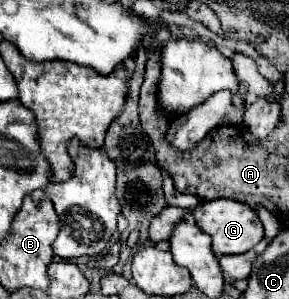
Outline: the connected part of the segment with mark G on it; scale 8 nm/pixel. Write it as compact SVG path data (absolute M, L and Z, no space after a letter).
M216 198L216 200L210 200L210 202L202 202L194 210L194 218L196 218L198 228L212 238L212 252L216 256L248 252L264 236L264 228L258 220L258 214L250 206L246 206L244 202L238 202L238 200Z

